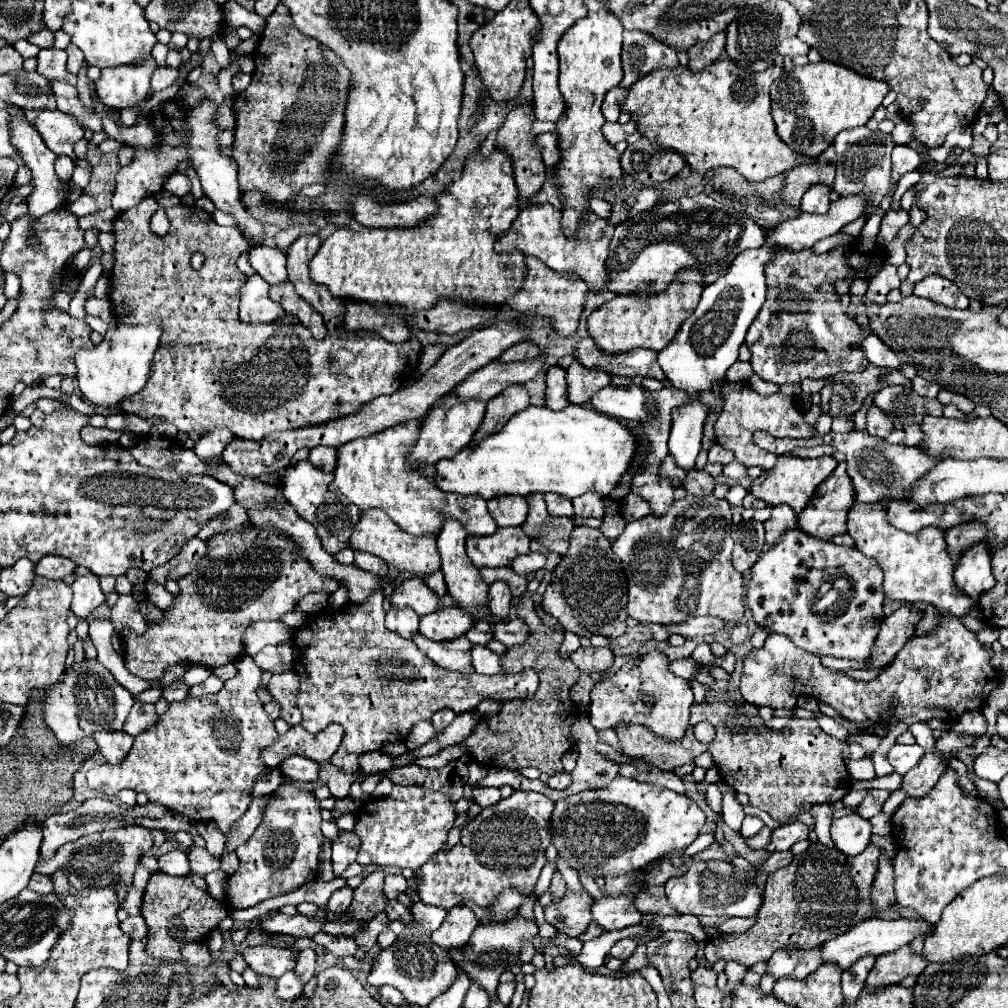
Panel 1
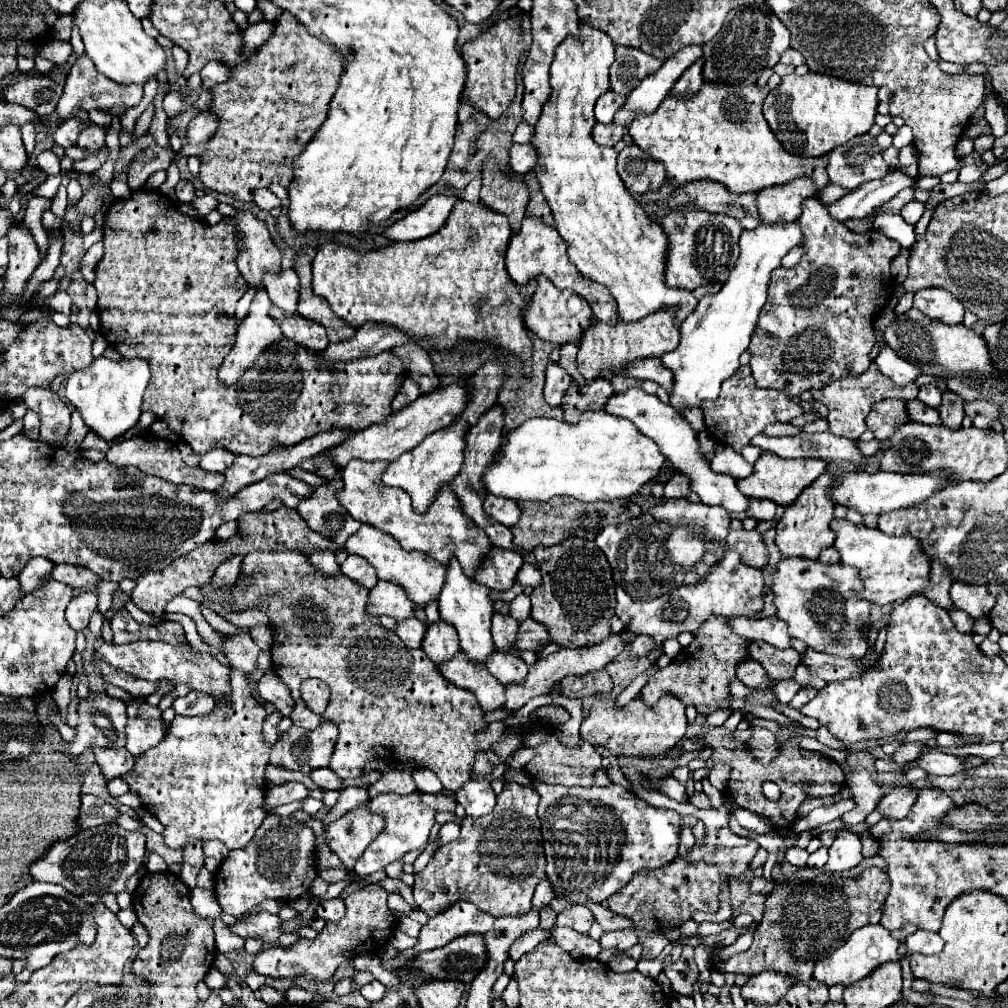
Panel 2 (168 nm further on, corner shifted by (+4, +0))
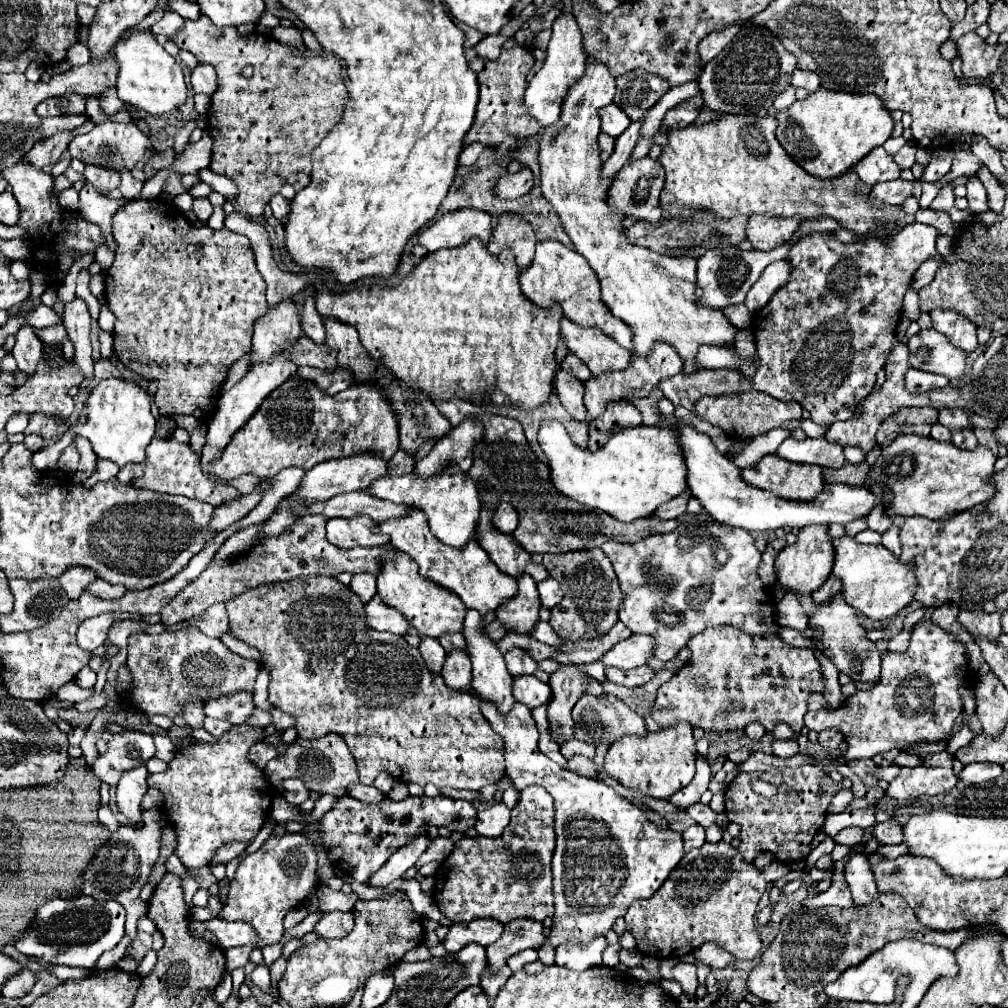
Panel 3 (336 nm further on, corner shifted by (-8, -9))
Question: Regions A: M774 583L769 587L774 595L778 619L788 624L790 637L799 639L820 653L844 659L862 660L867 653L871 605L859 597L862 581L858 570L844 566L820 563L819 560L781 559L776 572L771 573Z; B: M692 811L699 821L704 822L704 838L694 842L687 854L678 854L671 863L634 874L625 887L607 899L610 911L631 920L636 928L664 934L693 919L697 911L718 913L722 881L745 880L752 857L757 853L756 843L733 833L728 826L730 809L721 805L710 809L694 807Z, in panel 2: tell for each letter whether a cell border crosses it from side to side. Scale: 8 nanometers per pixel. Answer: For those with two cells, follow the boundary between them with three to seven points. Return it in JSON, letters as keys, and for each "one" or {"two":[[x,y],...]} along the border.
{"A":"one","B":"one"}

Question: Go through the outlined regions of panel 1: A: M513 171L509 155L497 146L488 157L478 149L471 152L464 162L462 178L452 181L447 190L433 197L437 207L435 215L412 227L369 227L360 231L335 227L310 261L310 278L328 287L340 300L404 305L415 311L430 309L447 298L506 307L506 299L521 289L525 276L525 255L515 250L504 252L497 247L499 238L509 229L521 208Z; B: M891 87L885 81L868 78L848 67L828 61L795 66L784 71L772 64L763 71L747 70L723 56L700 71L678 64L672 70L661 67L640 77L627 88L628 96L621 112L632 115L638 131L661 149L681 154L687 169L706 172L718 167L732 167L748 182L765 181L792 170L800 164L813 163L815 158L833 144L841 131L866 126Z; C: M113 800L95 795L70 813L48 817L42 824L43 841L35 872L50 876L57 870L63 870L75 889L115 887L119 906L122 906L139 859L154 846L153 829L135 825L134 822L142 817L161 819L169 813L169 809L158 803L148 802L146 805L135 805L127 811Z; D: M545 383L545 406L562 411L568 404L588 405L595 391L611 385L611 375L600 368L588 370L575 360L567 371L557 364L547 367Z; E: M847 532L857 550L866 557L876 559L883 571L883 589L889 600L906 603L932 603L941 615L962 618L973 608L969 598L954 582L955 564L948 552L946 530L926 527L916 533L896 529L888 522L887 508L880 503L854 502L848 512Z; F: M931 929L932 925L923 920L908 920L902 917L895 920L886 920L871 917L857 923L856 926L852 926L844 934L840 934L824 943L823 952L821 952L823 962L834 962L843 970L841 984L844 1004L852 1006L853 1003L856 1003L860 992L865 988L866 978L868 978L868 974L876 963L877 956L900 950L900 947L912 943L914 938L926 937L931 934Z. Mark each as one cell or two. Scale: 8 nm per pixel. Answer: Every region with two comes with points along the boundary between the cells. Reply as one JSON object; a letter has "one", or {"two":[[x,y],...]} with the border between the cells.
{"A":"one","B":{"two":[[782,69],[780,76],[769,89],[770,113],[776,133],[790,148],[813,159]]},"C":{"two":[[133,824],[80,836],[64,843],[51,858],[39,860]]},"D":{"two":[[566,371],[564,377],[567,384],[566,396],[569,403]]},"E":"one","F":{"two":[[877,955],[871,953],[864,954],[843,970]]}}

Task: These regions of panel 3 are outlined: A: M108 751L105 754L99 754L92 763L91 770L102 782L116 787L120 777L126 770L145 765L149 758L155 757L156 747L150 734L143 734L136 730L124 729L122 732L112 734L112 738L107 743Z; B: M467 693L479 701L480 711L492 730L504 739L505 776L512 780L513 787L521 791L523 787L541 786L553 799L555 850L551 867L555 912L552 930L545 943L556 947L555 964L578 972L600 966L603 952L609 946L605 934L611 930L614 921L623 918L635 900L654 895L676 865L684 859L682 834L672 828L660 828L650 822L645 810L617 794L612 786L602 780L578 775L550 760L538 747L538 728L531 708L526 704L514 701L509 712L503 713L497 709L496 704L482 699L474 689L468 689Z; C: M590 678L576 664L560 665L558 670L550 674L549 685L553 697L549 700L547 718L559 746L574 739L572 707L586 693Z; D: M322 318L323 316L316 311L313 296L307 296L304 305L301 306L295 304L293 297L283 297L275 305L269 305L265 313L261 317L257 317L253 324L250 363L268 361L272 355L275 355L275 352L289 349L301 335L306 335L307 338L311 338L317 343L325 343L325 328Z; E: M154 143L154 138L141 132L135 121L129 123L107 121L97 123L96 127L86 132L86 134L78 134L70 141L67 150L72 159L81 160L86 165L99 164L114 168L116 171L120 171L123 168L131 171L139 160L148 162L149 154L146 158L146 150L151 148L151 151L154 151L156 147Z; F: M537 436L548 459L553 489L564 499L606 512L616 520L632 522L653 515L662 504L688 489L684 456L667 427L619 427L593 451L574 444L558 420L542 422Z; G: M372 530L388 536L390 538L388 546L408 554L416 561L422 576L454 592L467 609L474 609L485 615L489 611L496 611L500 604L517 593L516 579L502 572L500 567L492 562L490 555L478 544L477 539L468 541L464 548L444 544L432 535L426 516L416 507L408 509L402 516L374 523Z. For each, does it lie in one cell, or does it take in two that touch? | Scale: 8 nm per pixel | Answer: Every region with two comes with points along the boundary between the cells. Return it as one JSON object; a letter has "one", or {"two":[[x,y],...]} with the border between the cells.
{"A":"one","B":{"two":[[604,935],[598,934],[586,942],[567,941],[556,947]]},"C":"one","D":{"two":[[300,306],[299,323],[303,334]]},"E":"one","F":"one","G":"one"}

